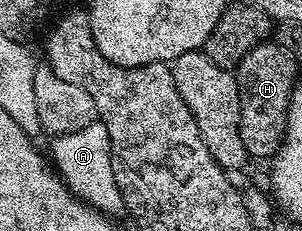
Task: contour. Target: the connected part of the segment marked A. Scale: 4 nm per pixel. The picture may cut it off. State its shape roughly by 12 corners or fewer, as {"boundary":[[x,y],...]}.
{"boundary":[[100,120],[48,148],[68,189],[107,215],[123,212]]}

